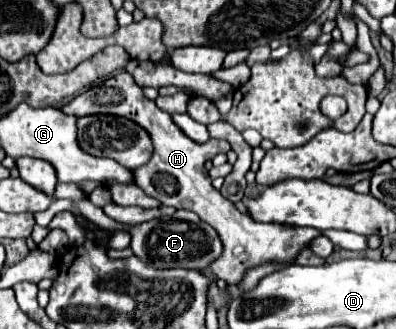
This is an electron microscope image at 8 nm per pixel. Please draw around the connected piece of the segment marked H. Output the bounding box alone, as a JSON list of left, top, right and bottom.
[63,71,319,285]

